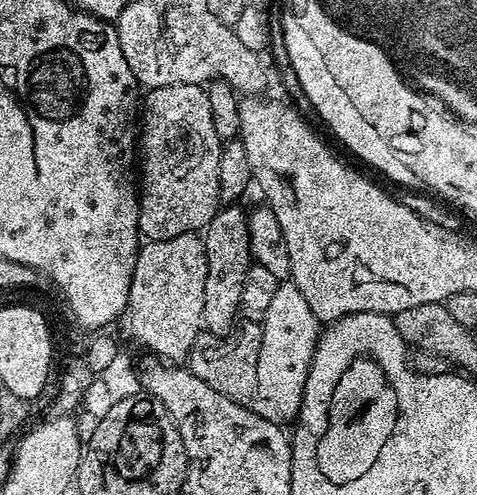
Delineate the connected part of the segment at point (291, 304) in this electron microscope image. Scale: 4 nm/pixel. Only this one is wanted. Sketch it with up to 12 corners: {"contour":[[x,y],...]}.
{"contour":[[280,283],[260,325],[250,402],[284,427],[300,415],[322,322]]}

